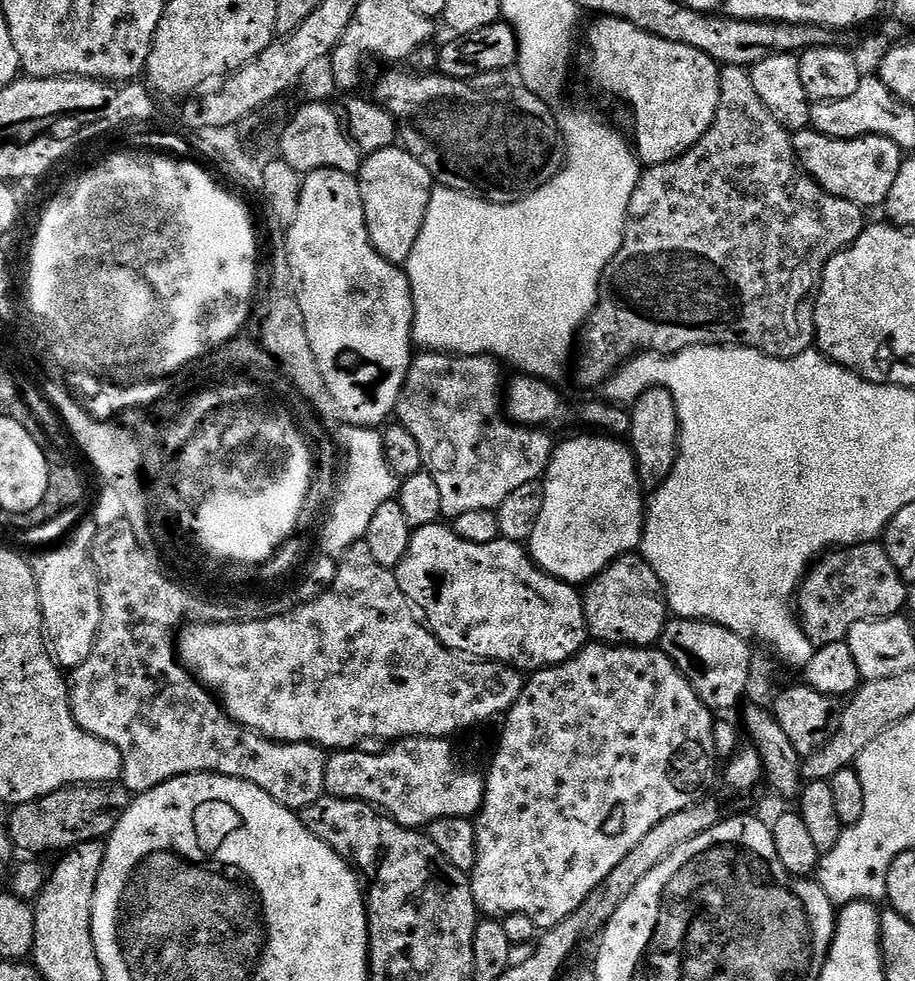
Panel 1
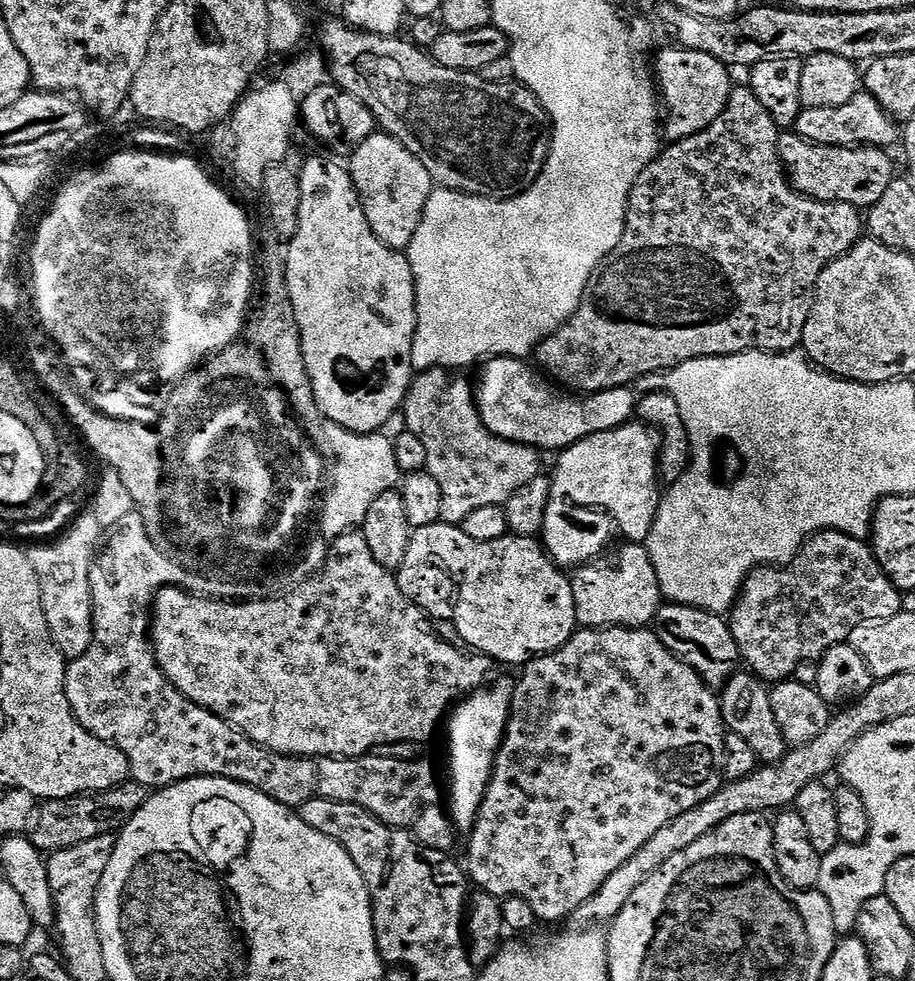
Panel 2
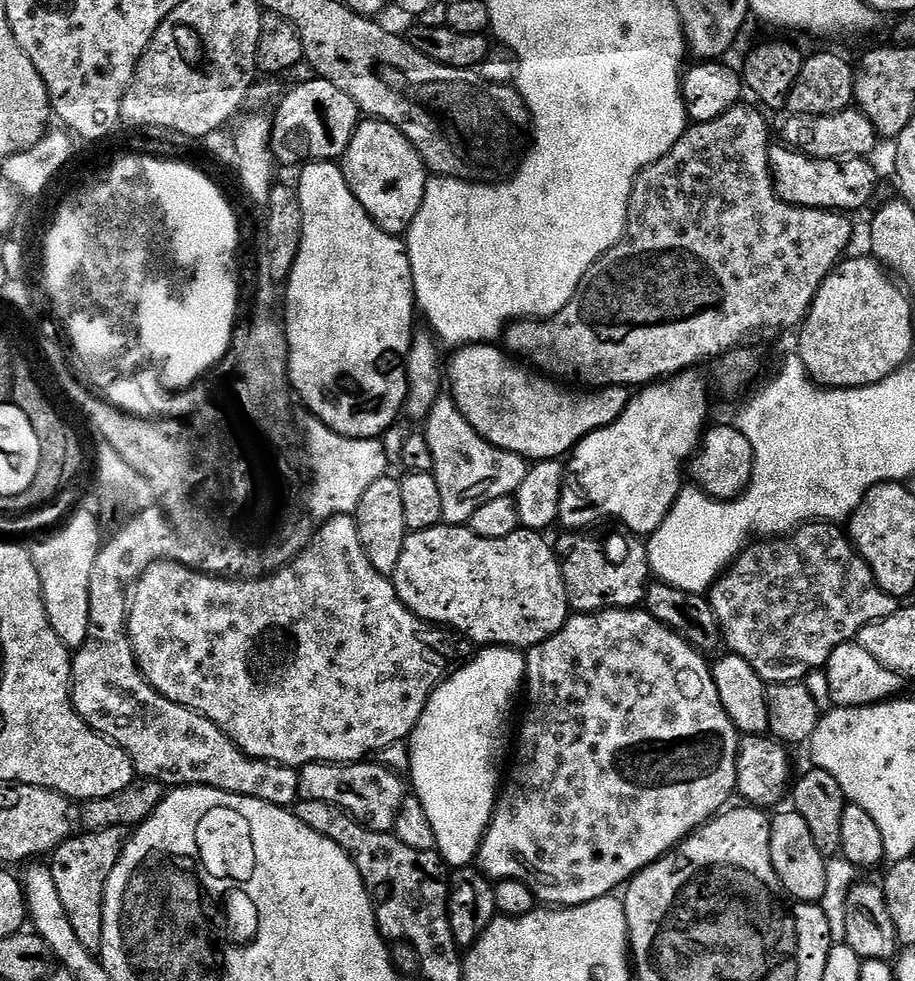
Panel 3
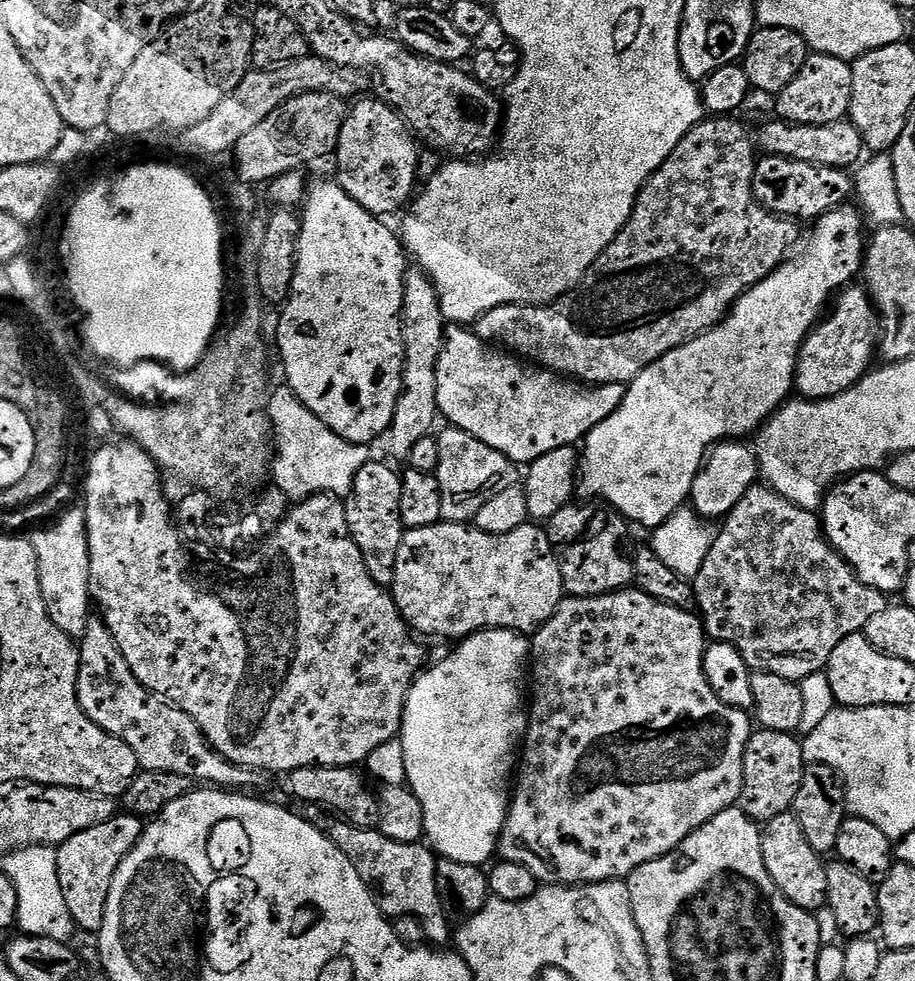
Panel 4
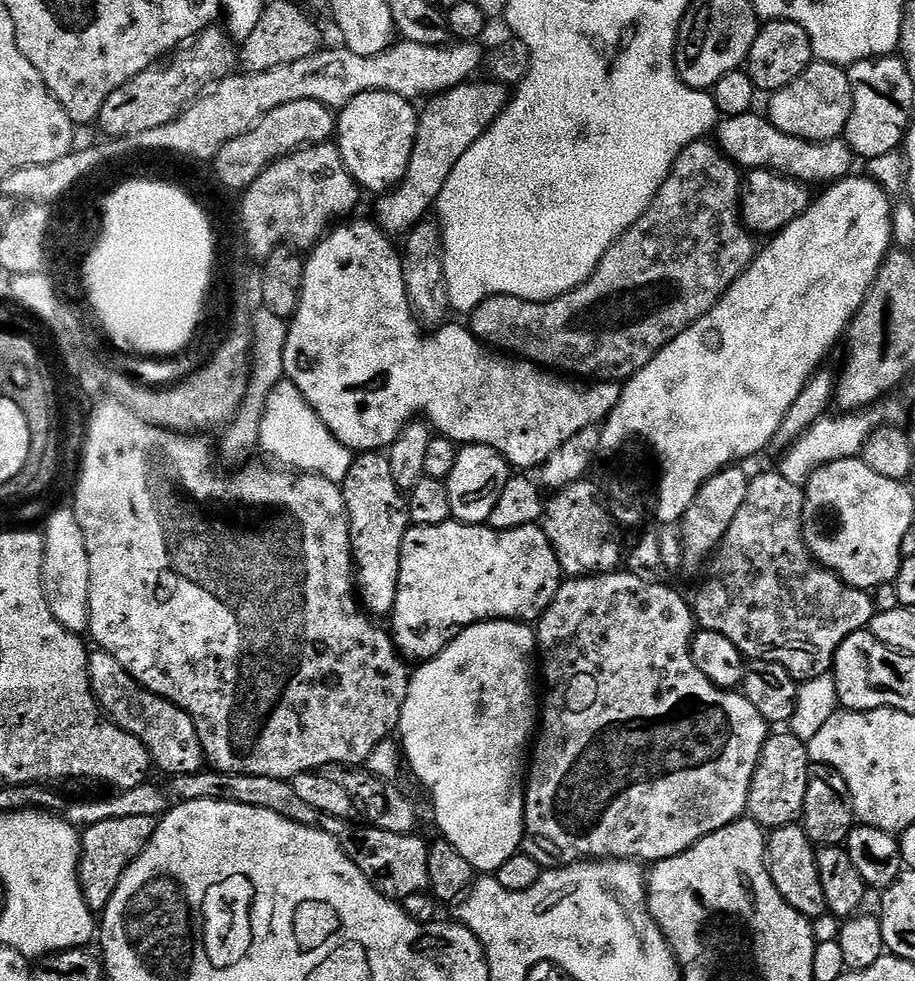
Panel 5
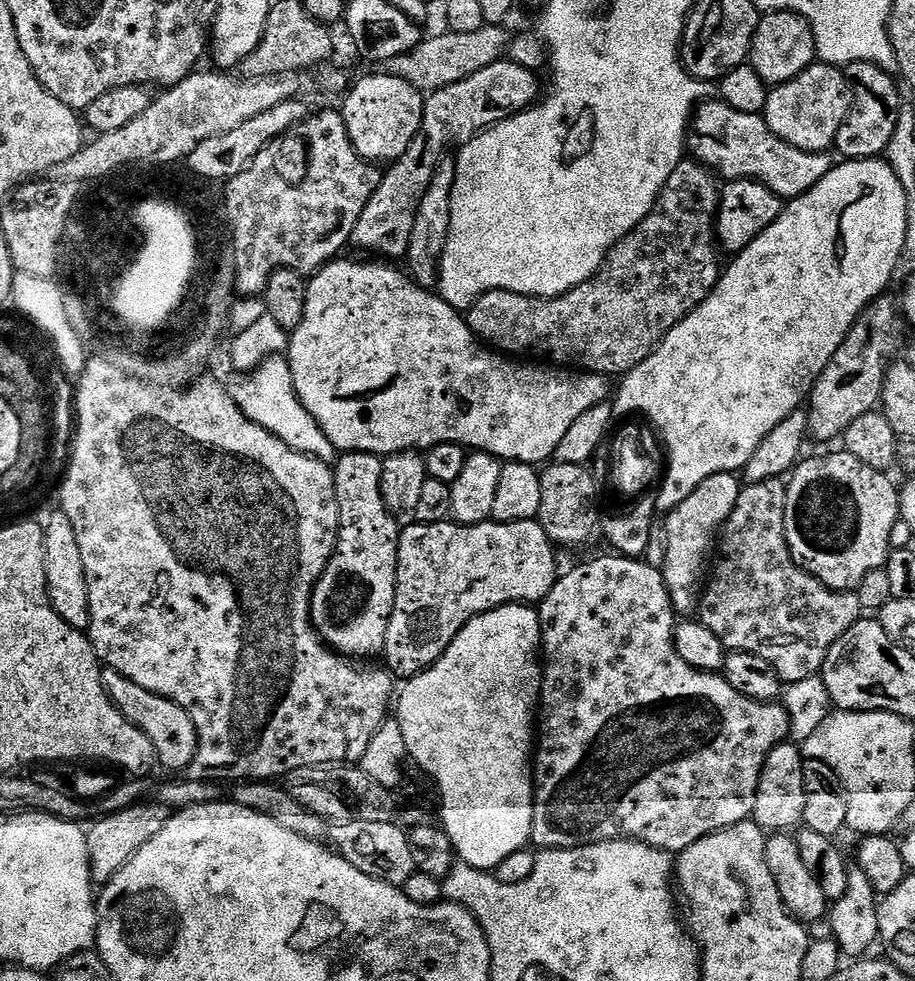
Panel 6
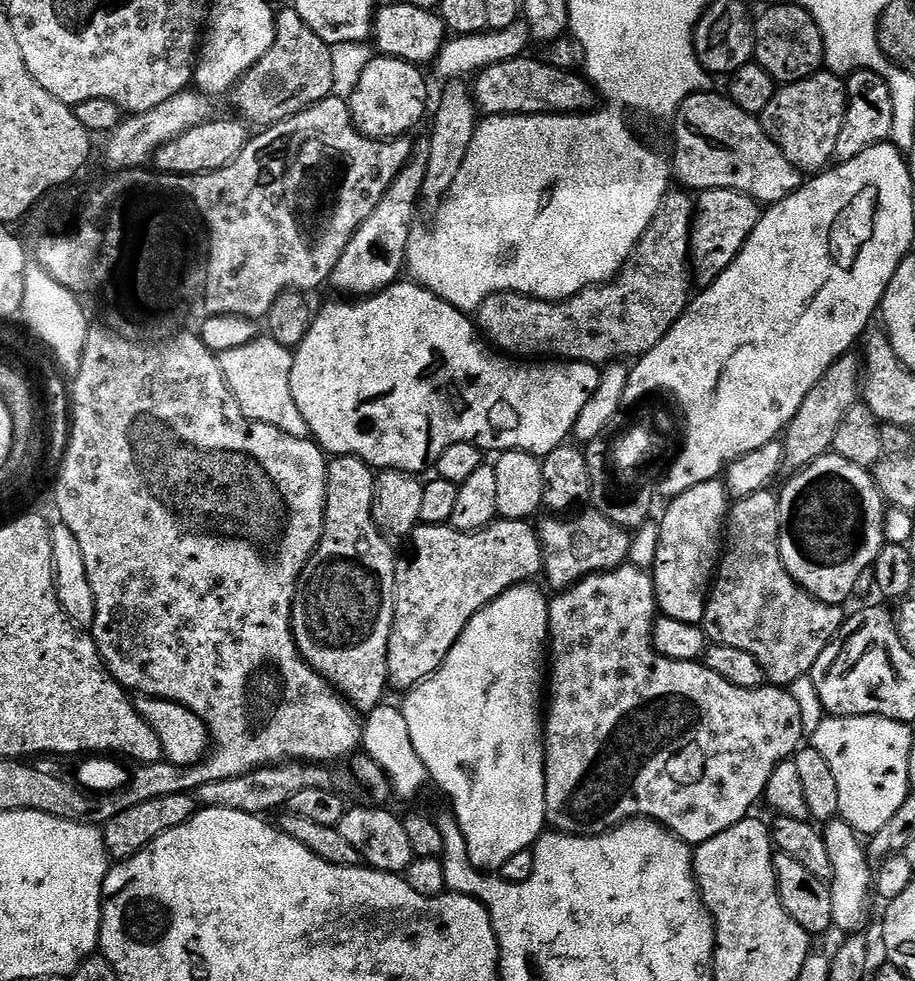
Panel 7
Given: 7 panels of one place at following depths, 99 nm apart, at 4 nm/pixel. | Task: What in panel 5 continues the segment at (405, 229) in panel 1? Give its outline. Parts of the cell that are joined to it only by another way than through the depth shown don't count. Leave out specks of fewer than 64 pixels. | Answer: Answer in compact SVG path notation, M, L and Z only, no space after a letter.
M367 92L339 109L334 140L346 170L365 193L383 194L402 182L420 125L416 107L398 94Z

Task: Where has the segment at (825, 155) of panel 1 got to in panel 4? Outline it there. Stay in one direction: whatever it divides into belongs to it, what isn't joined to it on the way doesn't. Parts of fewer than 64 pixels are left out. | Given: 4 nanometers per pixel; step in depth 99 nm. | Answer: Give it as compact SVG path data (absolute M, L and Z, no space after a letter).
M767 154L757 159L752 185L754 198L758 198L767 212L776 216L799 218L801 221L808 220L807 222L815 222L830 210L847 205L854 192L853 177L845 169L818 168L810 162L798 162Z

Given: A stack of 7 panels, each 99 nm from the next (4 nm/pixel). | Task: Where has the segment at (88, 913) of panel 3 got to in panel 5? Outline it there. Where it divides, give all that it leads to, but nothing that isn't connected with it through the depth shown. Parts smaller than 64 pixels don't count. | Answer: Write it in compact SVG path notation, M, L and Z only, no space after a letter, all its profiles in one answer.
M157 817L150 818L110 818L110 822L98 822L83 829L80 838L79 880L84 900L93 913L103 913L104 907L114 898L118 882L124 869L139 856L150 838L156 833Z

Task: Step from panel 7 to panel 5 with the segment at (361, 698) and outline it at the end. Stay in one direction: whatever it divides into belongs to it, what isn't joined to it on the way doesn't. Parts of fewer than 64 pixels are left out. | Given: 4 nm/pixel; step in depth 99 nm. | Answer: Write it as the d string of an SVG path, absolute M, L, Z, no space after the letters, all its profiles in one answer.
M380 452L359 453L342 487L359 599L373 617L387 617L396 601L402 542L410 527L408 501L390 474L387 455Z

